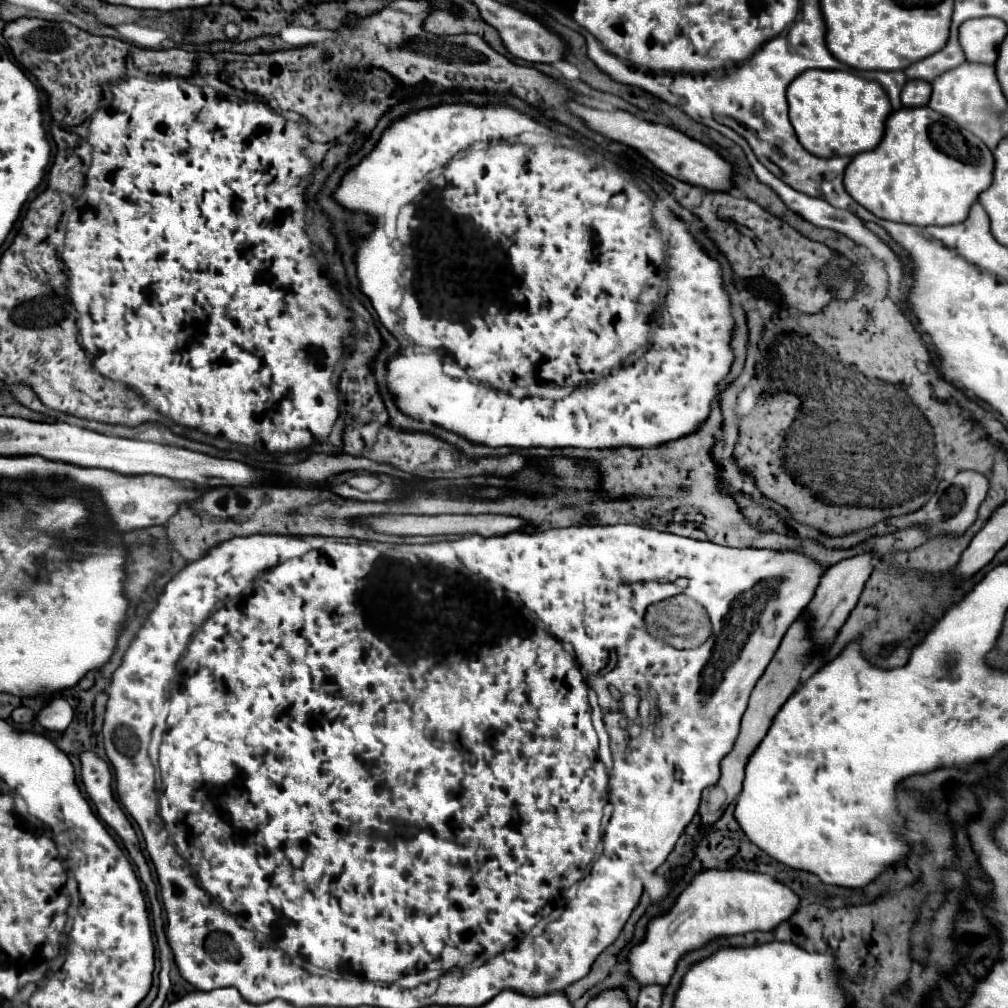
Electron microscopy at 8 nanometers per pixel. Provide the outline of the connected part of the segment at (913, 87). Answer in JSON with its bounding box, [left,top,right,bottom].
[901,79,931,107]

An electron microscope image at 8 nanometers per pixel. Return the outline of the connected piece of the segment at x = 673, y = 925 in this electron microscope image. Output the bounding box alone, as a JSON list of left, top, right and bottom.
[627,869,801,985]

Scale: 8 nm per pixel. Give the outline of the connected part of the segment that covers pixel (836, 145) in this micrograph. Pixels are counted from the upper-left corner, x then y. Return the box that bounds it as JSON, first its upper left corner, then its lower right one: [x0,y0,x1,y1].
[787,71,891,157]

